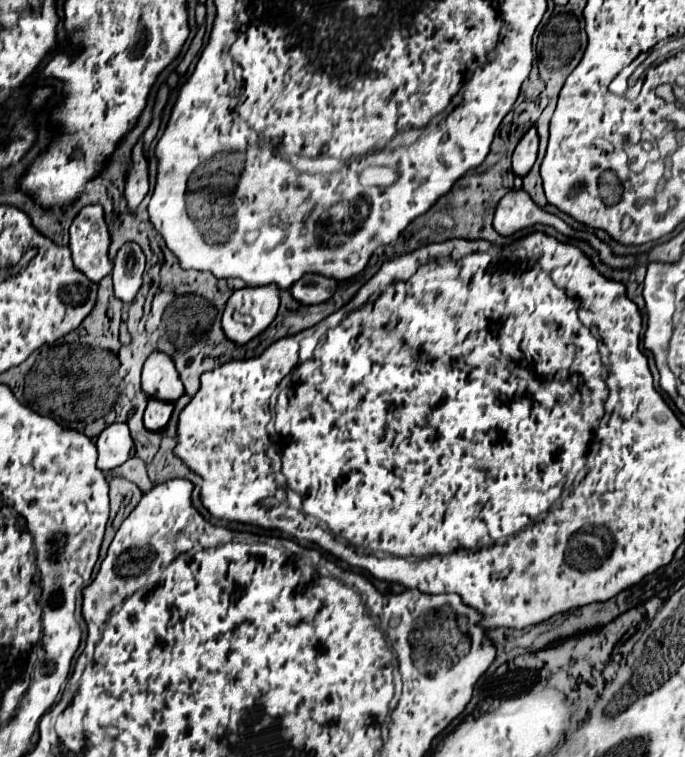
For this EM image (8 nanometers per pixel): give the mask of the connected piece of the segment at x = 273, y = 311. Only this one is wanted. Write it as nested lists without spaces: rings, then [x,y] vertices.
[[[273,283],[237,289],[225,303],[223,331],[231,341],[243,345],[269,327],[277,315],[277,307],[279,287]]]

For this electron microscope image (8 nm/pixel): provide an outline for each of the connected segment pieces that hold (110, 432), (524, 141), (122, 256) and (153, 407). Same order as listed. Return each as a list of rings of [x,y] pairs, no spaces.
[[[125,423],[107,425],[95,443],[99,449],[97,467],[103,471],[119,467],[121,463],[125,463],[131,457],[133,441],[129,435],[129,427]]]
[[[535,125],[529,127],[529,131],[521,137],[515,153],[513,153],[513,173],[515,175],[527,175],[537,159],[537,147],[539,147],[539,135]]]
[[[125,243],[117,251],[115,257],[115,267],[113,267],[113,285],[115,285],[115,295],[129,305],[139,287],[141,287],[141,275],[145,269],[145,255],[139,245],[135,243]]]
[[[151,397],[147,401],[147,409],[145,409],[145,415],[143,415],[145,427],[147,429],[163,429],[167,425],[171,413],[173,413],[173,403],[157,401],[157,399]]]

